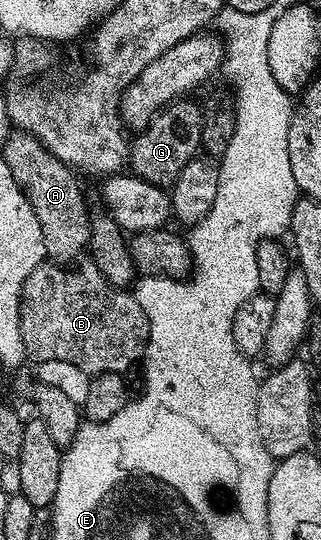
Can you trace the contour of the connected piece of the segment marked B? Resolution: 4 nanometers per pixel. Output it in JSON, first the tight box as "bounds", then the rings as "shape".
{"bounds":[20,260,148,376],"shape":[[[85,260],[81,264],[80,270],[70,269],[64,264],[42,264],[36,271],[29,276],[24,285],[24,293],[20,295],[20,339],[24,345],[23,353],[29,354],[33,358],[33,363],[39,364],[46,360],[66,360],[66,364],[75,364],[82,368],[89,376],[98,374],[124,374],[133,369],[143,359],[144,350],[148,346],[148,317],[146,312],[142,312],[142,304],[138,304],[135,293],[129,292],[124,288],[111,286],[102,276],[102,272],[91,260]]]}

